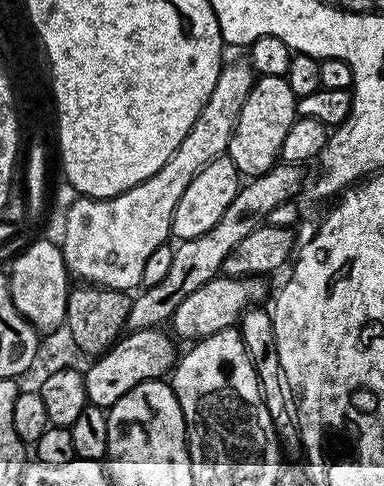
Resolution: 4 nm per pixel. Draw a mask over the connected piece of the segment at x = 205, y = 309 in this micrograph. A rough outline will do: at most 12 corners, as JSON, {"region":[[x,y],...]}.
{"region":[[213,276],[176,306],[173,335],[197,342],[235,327],[265,279]]}

